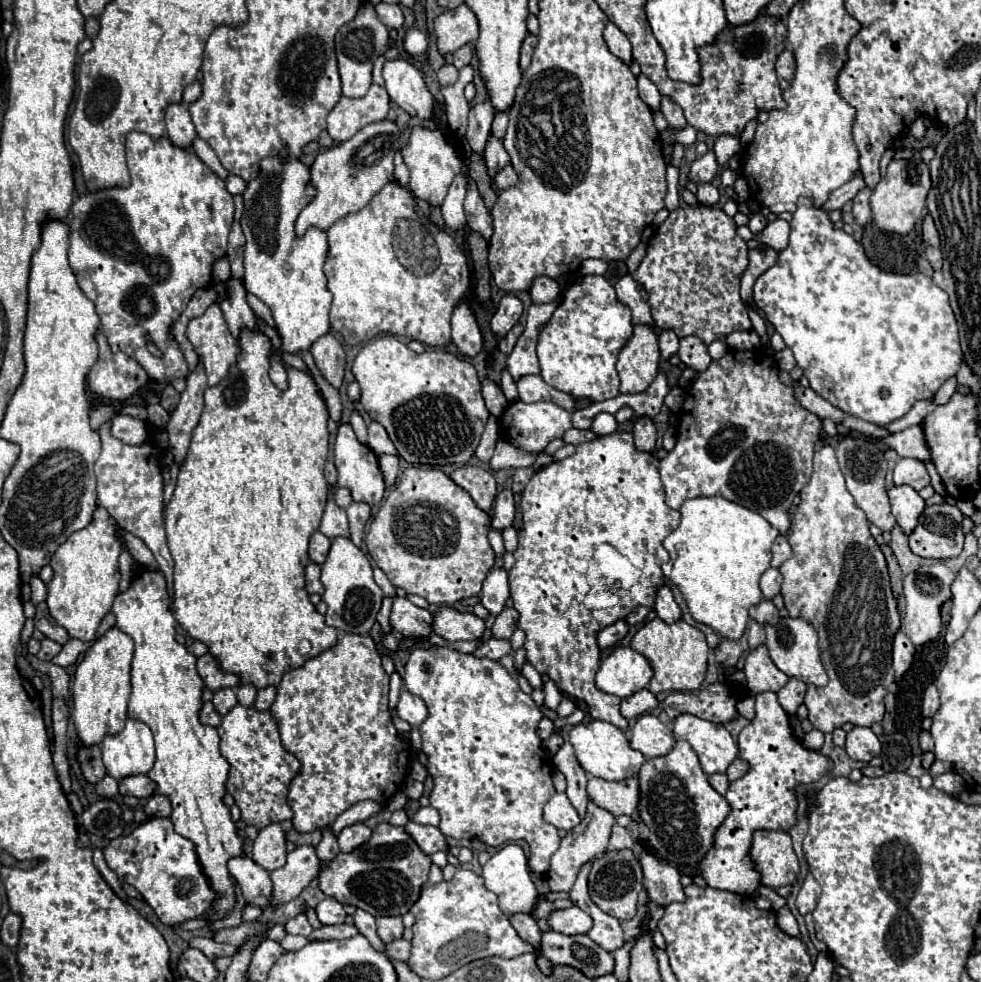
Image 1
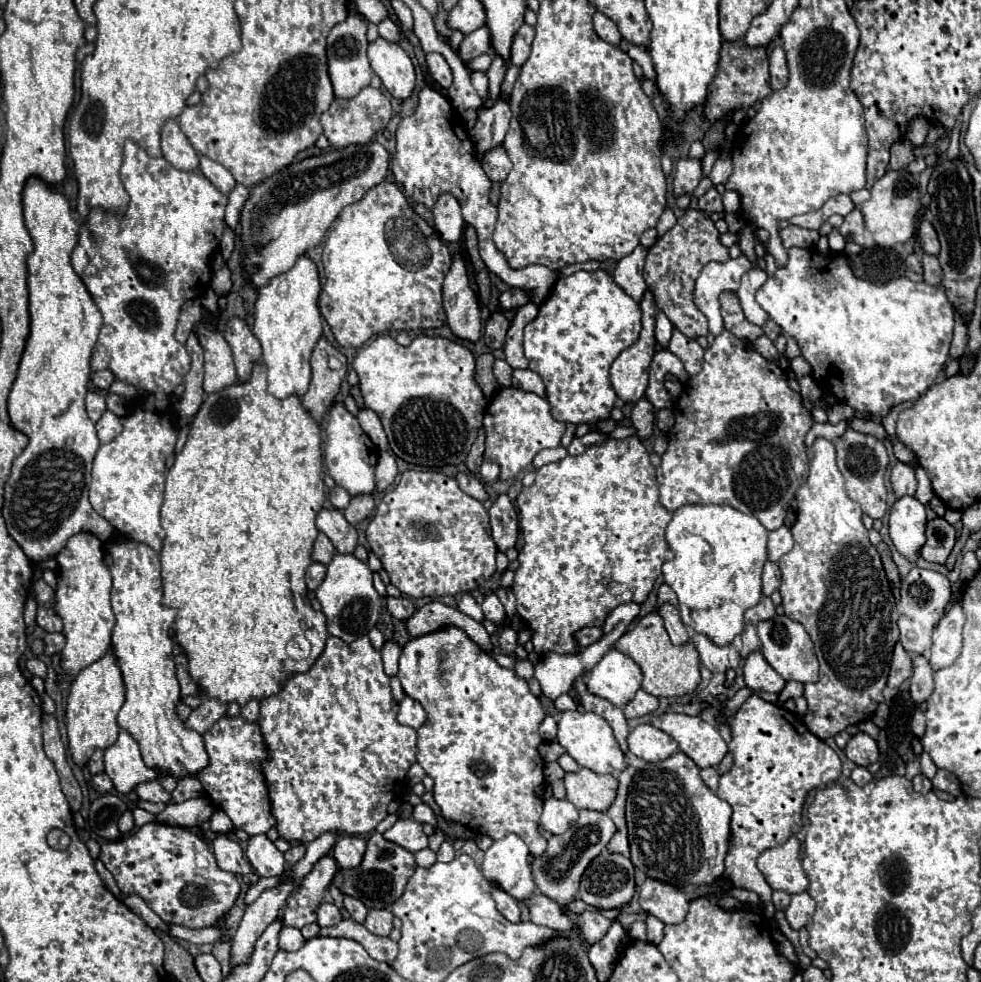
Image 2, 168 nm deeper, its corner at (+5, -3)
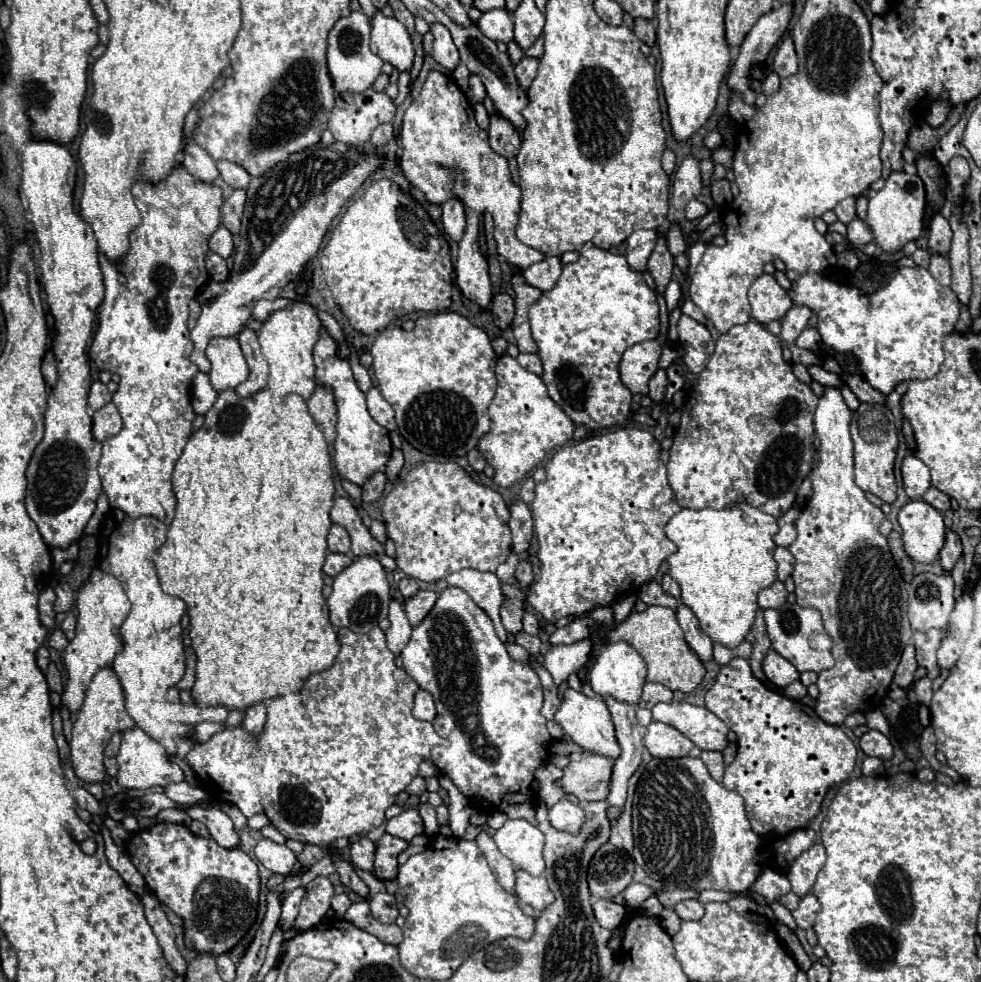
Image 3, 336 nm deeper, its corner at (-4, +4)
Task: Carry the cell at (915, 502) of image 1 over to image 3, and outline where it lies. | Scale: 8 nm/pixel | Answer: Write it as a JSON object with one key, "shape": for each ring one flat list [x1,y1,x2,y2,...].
{"shape":[[924,500,908,502,900,508,898,522,902,526,904,550,914,562,930,564,938,560,946,538,946,526,936,508]]}

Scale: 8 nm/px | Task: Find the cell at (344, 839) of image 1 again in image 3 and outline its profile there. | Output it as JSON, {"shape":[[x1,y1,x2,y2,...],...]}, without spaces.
{"shape":[[362,836,360,840,356,840,352,846,350,846,350,858,352,858,352,864,360,870,368,870,372,872,374,870,374,852,376,852,376,846,372,840,368,840,366,836]]}

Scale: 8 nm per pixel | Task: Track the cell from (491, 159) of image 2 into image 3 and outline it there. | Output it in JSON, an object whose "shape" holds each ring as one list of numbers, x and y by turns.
{"shape":[[500,114,490,116,490,146,494,152,502,154,504,158,514,158,522,146,522,138,518,134,518,130]]}

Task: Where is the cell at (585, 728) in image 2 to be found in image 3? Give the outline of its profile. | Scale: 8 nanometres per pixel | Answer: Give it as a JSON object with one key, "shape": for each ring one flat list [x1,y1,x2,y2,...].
{"shape":[[568,688,564,692,564,698,562,698,562,704,560,708,556,710,554,714,554,720,564,728,564,732,578,744,582,746,586,752,594,752,594,754,600,754,600,756,608,756,608,758,618,758,620,754,620,746,616,742,616,736,614,736,614,724,610,720,610,712,606,708,606,702,602,698,590,698,578,690,572,690]]}

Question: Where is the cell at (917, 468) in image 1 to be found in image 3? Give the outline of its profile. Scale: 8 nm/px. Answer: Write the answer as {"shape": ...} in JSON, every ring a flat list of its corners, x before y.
{"shape":[[908,454,902,460,902,480,904,480,904,492,910,500,922,498,924,492,930,488,930,470,922,460]]}

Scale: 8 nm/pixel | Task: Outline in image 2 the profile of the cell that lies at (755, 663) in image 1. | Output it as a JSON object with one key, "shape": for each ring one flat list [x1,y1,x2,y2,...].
{"shape":[[753,651,745,659,745,683,753,691,769,691,779,693,785,687,785,679,765,661,761,651]]}

